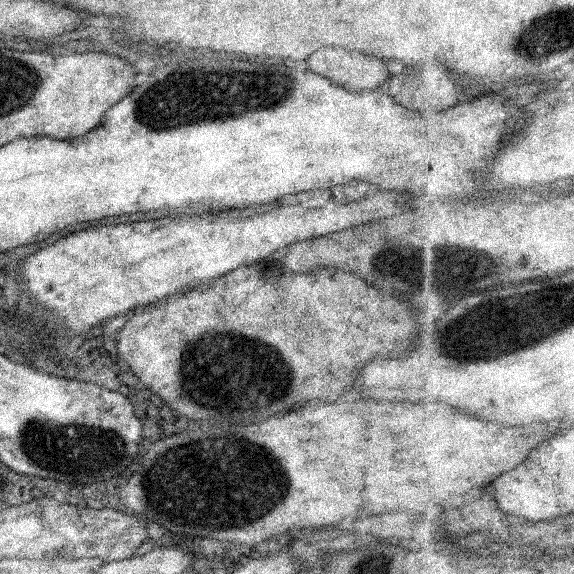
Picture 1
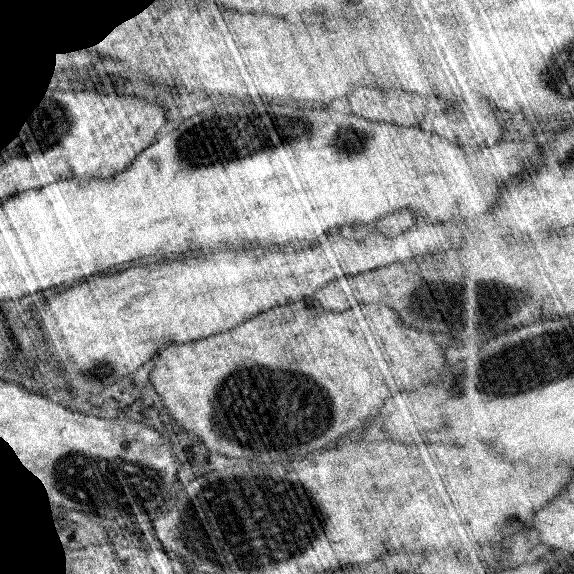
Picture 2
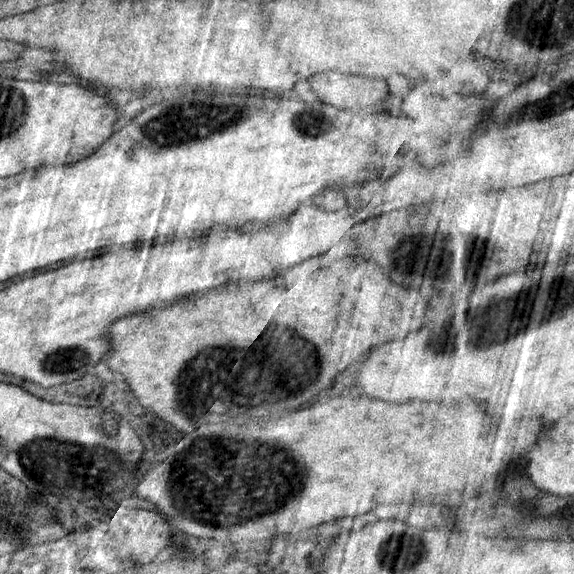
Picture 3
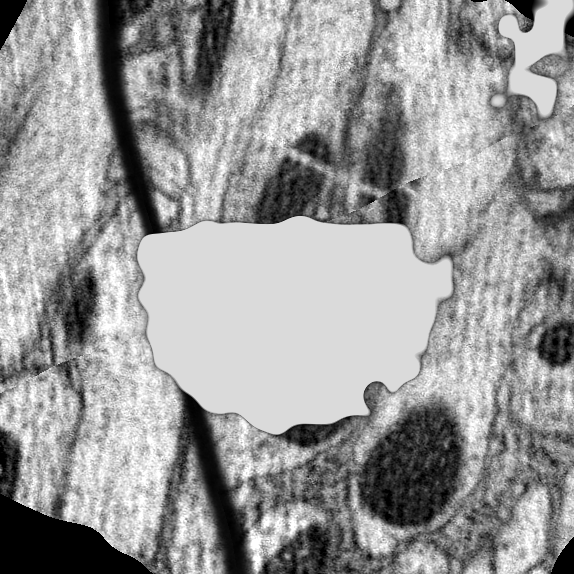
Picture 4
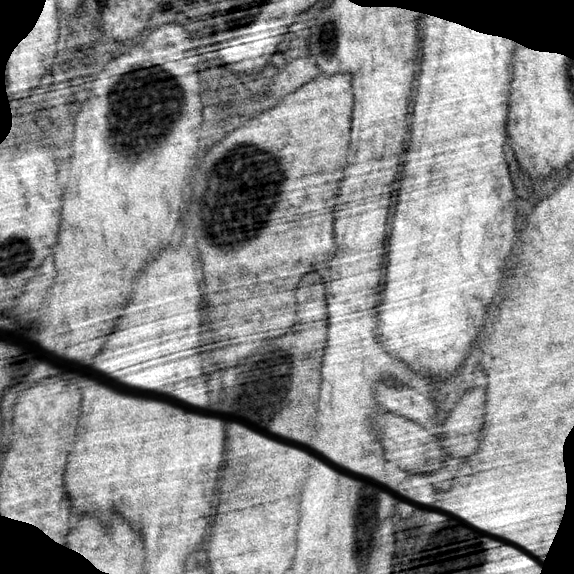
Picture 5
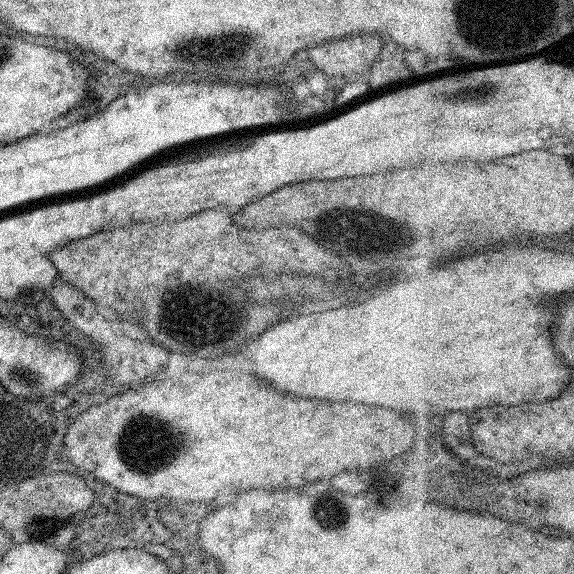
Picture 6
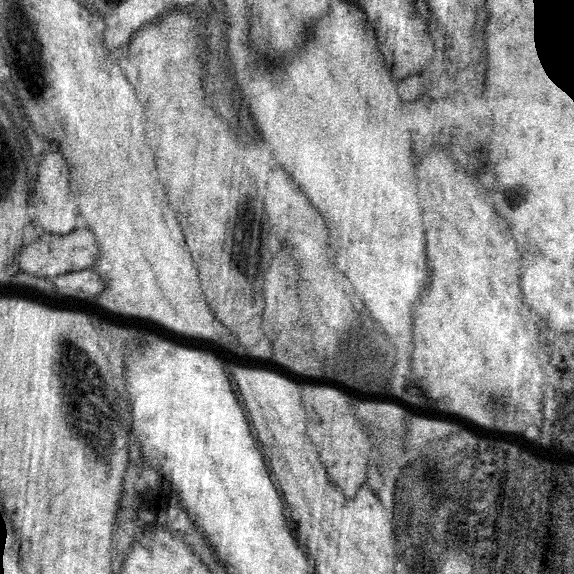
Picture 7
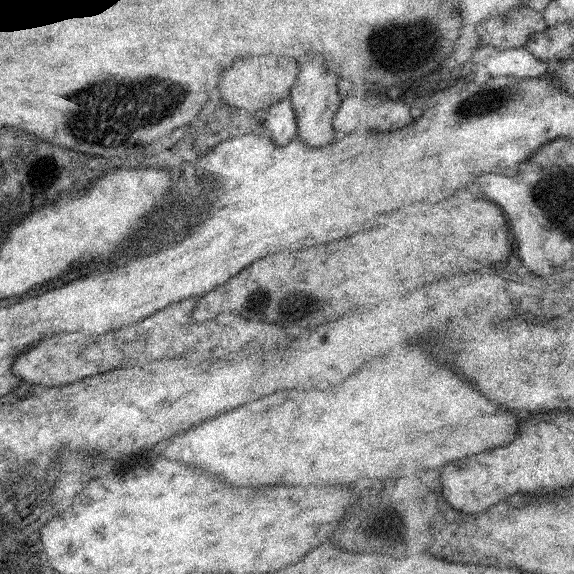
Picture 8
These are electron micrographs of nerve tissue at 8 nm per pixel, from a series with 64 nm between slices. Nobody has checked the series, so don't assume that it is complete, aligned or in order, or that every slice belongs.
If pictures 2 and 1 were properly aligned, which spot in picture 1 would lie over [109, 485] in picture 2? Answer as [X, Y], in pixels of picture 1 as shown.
[65, 446]

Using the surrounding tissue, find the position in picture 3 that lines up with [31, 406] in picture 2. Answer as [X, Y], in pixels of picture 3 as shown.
[4, 395]

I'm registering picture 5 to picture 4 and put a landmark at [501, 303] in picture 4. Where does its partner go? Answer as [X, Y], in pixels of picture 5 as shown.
[64, 301]

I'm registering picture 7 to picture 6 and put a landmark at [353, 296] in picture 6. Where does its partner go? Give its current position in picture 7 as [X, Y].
[310, 216]

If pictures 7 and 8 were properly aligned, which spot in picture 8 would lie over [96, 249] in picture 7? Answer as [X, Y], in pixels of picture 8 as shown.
[311, 150]

